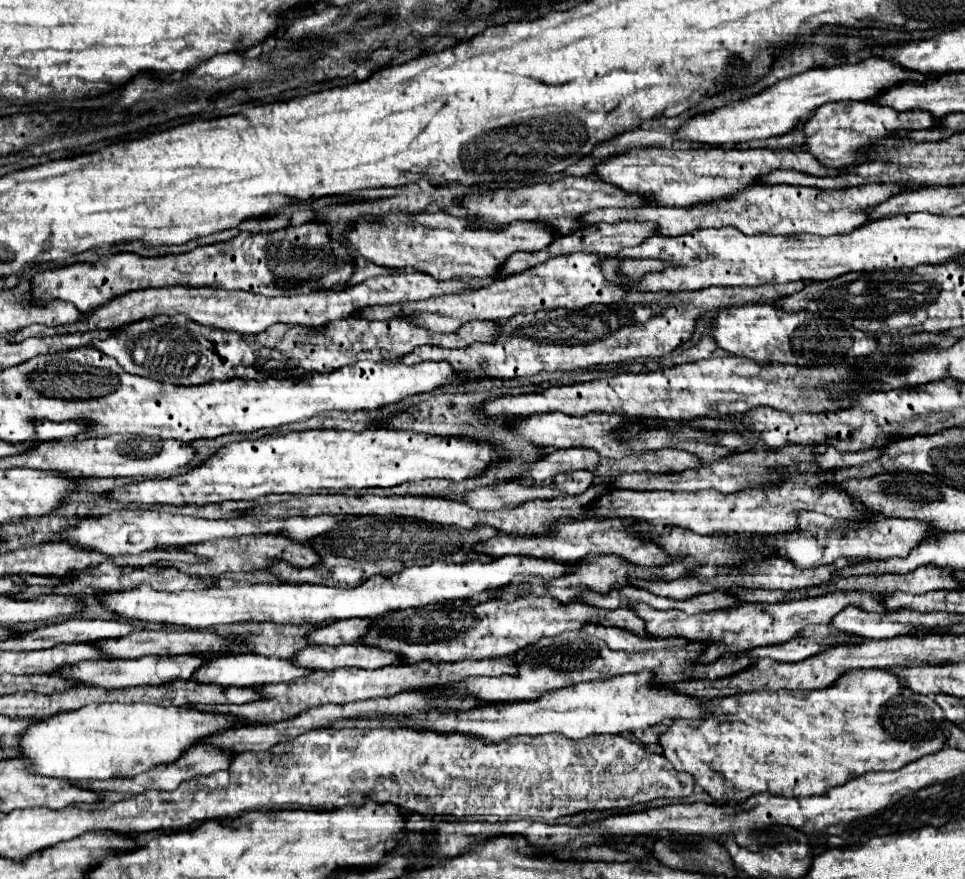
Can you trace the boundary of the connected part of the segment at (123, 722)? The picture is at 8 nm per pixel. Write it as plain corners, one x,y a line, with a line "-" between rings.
100,703
100,705
86,705
78,711
60,711
56,715
50,715
50,717
44,717
44,719
38,719
38,721
32,721
28,725
28,729
18,737
18,745
20,745
20,753
22,753
22,759
30,761
30,771
32,773
40,773
40,775
46,775
46,777
60,777
60,779
68,779
68,781
76,781
76,779
110,779
110,777
134,777
138,773
144,773
148,771
150,767
154,765
162,765
166,761
176,761
176,757
180,757
180,753
184,749
190,749
200,737
206,737
206,735
214,735
218,731
224,731
224,729
230,729
230,727
238,727
242,723
236,723
232,717
228,715
218,715
218,713
204,713
204,711
198,711
198,709
188,709
188,707
158,707
158,705
148,705
148,703
132,703
132,705
124,705
124,703

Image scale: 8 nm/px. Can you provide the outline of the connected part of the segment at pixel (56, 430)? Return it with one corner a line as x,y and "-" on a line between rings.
40,421
40,425
36,425
36,431
40,433
40,441
60,441
80,435
80,425
76,425
76,421
66,421
66,423

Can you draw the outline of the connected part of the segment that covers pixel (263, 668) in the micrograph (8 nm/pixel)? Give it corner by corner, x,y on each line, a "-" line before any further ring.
246,653
246,655
222,655
222,657
214,657
208,663
204,663
192,675
192,679
200,681
200,683
214,683
214,685
224,685
224,687
256,687
256,685
266,685
266,683
284,683
284,681
300,679
300,677
304,677
308,673
310,671
306,671
306,669
296,669
296,665
292,665
286,659

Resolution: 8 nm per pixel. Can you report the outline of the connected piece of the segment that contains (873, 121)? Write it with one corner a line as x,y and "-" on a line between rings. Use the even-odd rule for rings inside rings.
838,101
818,107
802,131
810,155
828,168
842,169
860,161
860,149
864,149
864,145
872,145
872,141
888,137
896,129
928,129
932,125
936,125
936,119
924,111
894,111
870,101

